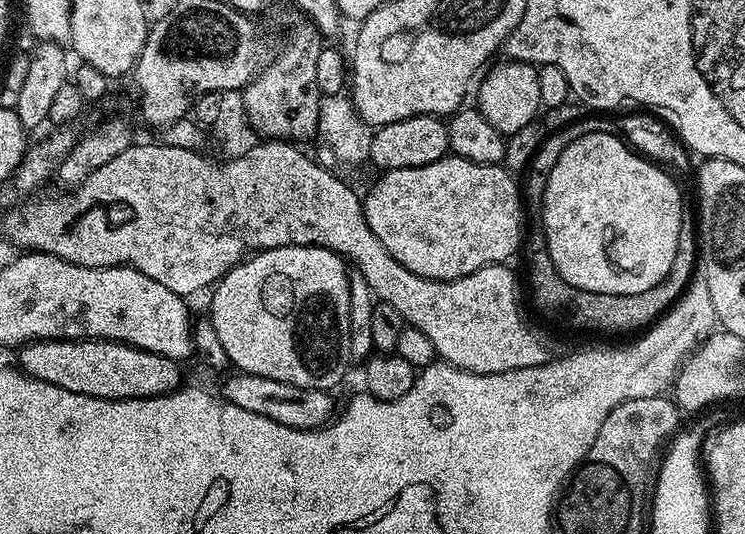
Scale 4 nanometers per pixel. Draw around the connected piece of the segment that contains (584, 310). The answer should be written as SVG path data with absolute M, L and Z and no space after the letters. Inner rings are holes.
M685 222L685 224L682 226L682 230L680 231L680 237L678 238L678 254L674 254L674 266L670 266L670 274L666 274L666 278L662 282L658 282L658 286L650 286L650 290L642 290L642 294L594 294L590 290L578 290L574 286L570 286L561 278L560 275L557 274L554 262L548 257L548 248L544 244L544 229L539 226L533 226L529 232L527 229L526 239L523 241L522 248L525 253L528 251L528 284L530 287L532 287L532 300L537 304L538 307L541 308L542 311L545 312L546 315L557 316L562 323L569 324L569 326L572 328L585 328L585 330L588 332L632 332L628 334L636 334L641 330L647 329L649 325L653 323L653 321L663 316L664 313L667 312L677 300L679 300L685 288L688 287L690 281L693 279L694 273L692 273L692 268L694 272L694 269L698 264L698 228L695 223Z

